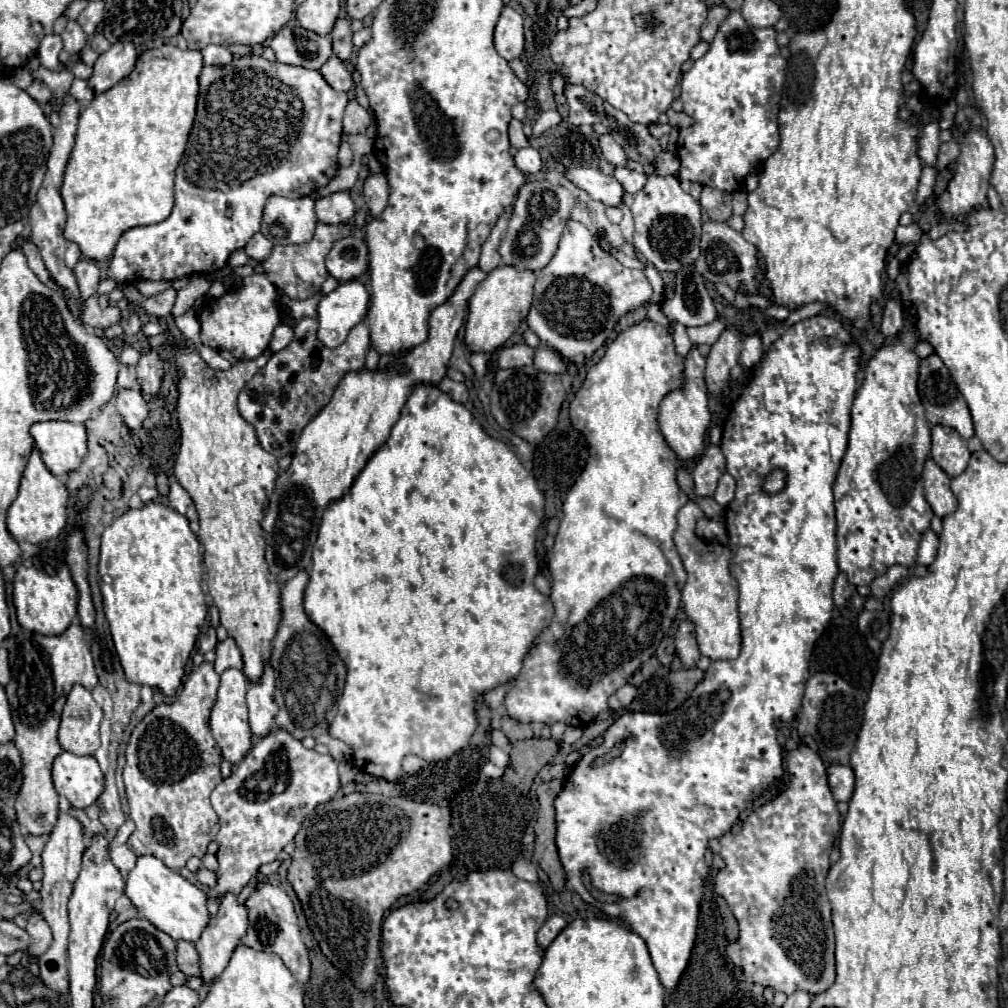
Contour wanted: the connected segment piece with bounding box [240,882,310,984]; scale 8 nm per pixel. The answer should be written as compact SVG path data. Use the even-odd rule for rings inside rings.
M260 882L256 886L256 890L248 896L246 904L248 908L248 930L246 936L240 940L244 946L256 948L256 950L266 950L266 952L276 952L282 962L286 964L286 968L296 976L298 982L306 984L310 980L310 958L308 958L308 948L302 942L300 930L298 930L298 918L294 912L294 904L288 898L288 894L278 888L272 886L268 882Z

